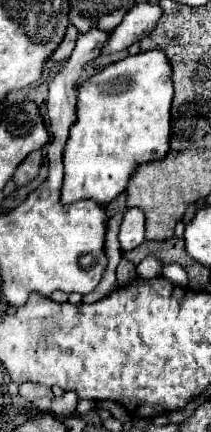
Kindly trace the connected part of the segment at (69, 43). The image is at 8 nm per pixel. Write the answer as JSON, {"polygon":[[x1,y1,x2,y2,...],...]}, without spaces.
{"polygon":[[68,26,68,28,66,28,66,34,64,34,64,38,62,38,62,42,60,42,60,46,52,52,50,60,54,60,54,62,66,60,66,58,72,54,72,50,74,50,76,38,78,38,78,30,76,30,74,26]]}

